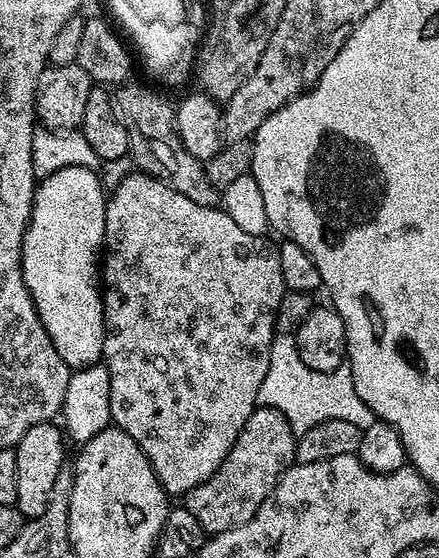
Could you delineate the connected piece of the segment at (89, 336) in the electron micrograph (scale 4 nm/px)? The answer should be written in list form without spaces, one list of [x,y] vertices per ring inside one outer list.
[[[68,167],[59,169],[55,173],[44,176],[38,182],[37,190],[33,192],[33,208],[29,224],[23,237],[21,246],[21,268],[23,269],[23,281],[31,293],[31,301],[43,321],[43,329],[47,329],[47,337],[51,337],[51,345],[55,345],[55,353],[63,357],[63,361],[71,369],[82,367],[96,368],[102,362],[105,353],[105,304],[103,302],[103,291],[99,286],[99,264],[103,259],[103,248],[105,246],[105,204],[107,202],[107,191],[101,188],[101,179],[98,172],[92,167]]]

